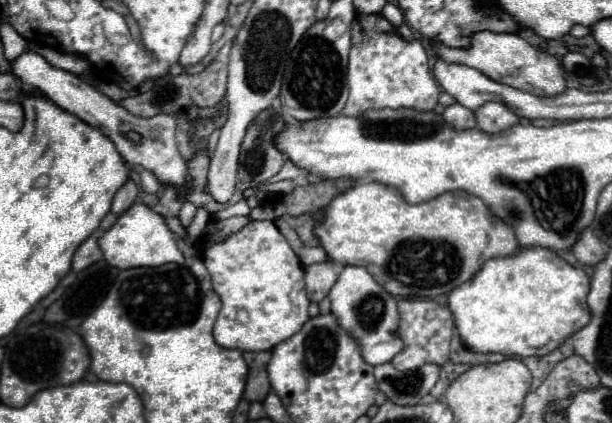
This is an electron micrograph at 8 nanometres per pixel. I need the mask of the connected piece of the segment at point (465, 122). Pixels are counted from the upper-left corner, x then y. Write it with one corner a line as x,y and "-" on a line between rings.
452,104
444,110
444,120
454,126
456,130
466,130
466,128
476,128
476,116
472,110
464,108
462,104

